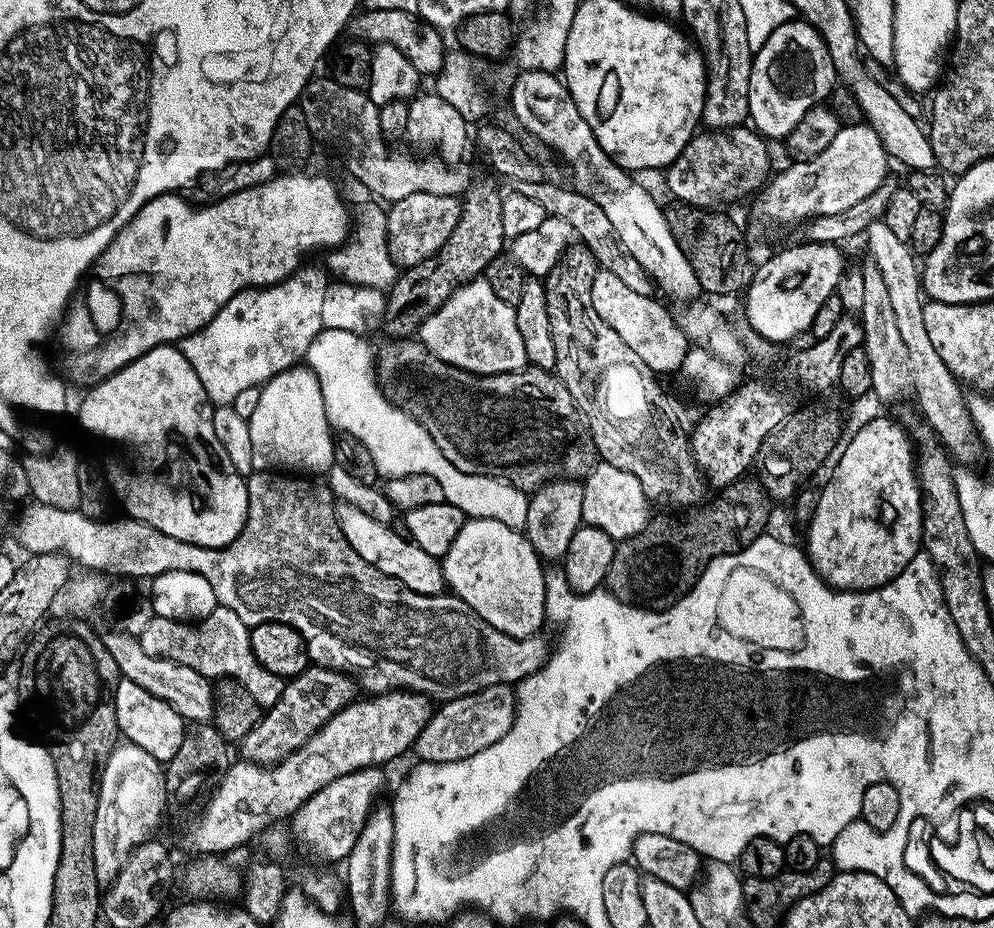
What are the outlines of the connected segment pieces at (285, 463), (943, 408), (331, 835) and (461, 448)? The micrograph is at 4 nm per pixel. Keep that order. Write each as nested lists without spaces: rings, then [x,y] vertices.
[[[297,366],[295,368],[287,368],[285,372],[279,372],[273,380],[269,380],[267,384],[260,388],[261,397],[258,406],[255,407],[254,414],[248,418],[250,426],[250,446],[254,449],[254,458],[252,459],[252,467],[256,470],[291,470],[296,474],[312,474],[308,472],[320,472],[326,474],[336,463],[336,441],[334,439],[334,429],[326,418],[326,406],[322,398],[322,386],[318,382],[318,378],[313,374],[312,369],[307,366]]]
[[[883,218],[874,221],[867,228],[867,238],[868,252],[872,255],[869,256],[871,263],[878,266],[882,282],[886,282],[886,290],[890,290],[890,307],[893,308],[894,318],[898,322],[898,331],[902,333],[902,342],[906,342],[906,350],[910,354],[911,391],[916,392],[916,404],[924,415],[923,423],[932,429],[940,443],[945,446],[968,444],[974,440],[974,429],[970,423],[965,397],[960,397],[961,385],[946,366],[946,362],[942,362],[938,350],[934,350],[930,334],[926,334],[924,321],[926,300],[922,295],[921,265],[909,241],[896,237],[890,231],[890,226],[886,226]]]
[[[363,768],[357,772],[346,774],[342,778],[334,778],[330,786],[322,786],[318,794],[314,794],[304,805],[290,817],[290,832],[298,841],[304,840],[304,844],[316,856],[321,856],[324,860],[347,861],[350,850],[362,830],[362,826],[368,820],[368,815],[372,813],[374,801],[372,796],[376,796],[384,788],[384,776],[380,768]]]
[[[396,338],[393,344],[378,348],[375,357],[376,378],[384,395],[397,408],[408,412],[434,438],[434,446],[466,474],[497,476],[507,484],[529,494],[552,480],[583,478],[596,467],[598,457],[594,438],[580,408],[570,398],[570,390],[555,374],[546,368],[522,369],[521,372],[503,372],[493,376],[476,376],[461,368],[442,362],[416,338]]]

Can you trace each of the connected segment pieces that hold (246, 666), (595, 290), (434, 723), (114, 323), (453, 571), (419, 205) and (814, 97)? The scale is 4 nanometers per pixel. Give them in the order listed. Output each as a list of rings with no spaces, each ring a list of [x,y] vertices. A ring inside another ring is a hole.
[[[218,606],[206,619],[195,622],[153,615],[150,626],[142,630],[138,639],[146,654],[172,660],[182,666],[190,666],[190,670],[198,670],[198,674],[209,678],[237,680],[239,684],[246,686],[246,690],[250,690],[254,702],[258,702],[262,710],[272,708],[274,702],[282,698],[285,677],[270,674],[270,670],[263,668],[258,658],[254,658],[251,631],[248,625],[242,622],[242,618],[234,614],[234,610]]]
[[[603,270],[597,271],[590,290],[598,318],[602,318],[602,322],[606,322],[606,326],[610,326],[614,334],[618,334],[618,338],[622,338],[622,342],[626,342],[626,346],[630,346],[630,350],[634,350],[634,354],[646,362],[646,366],[650,366],[657,374],[676,372],[684,364],[690,347],[689,338],[680,328],[677,317],[673,313],[671,316],[658,301],[651,300],[648,295],[647,291],[630,290],[622,278],[614,278],[614,274]]]
[[[513,685],[486,686],[469,696],[443,701],[433,711],[422,734],[418,734],[414,752],[420,755],[419,759],[425,764],[445,764],[470,758],[478,754],[478,750],[486,750],[486,746],[494,746],[494,742],[498,742],[502,734],[510,730],[515,717],[516,694]]]
[[[308,170],[285,171],[283,174],[278,174],[270,182],[250,186],[250,190],[238,190],[229,196],[222,196],[211,202],[201,203],[201,208],[191,208],[183,200],[183,195],[180,194],[156,196],[150,202],[146,202],[146,206],[142,206],[142,210],[138,210],[138,214],[134,214],[134,218],[130,218],[128,225],[117,234],[114,242],[96,261],[94,275],[87,281],[87,284],[89,283],[88,297],[85,300],[73,299],[69,303],[67,312],[64,313],[64,319],[58,325],[58,340],[60,336],[61,342],[64,343],[65,373],[63,372],[63,375],[69,381],[72,379],[74,383],[84,384],[83,386],[96,384],[110,374],[122,370],[122,366],[134,362],[139,356],[149,352],[150,349],[156,348],[160,344],[175,345],[177,342],[185,340],[190,334],[197,332],[198,329],[205,328],[214,318],[214,314],[218,314],[218,310],[222,310],[222,306],[226,306],[226,302],[230,302],[230,298],[234,298],[234,294],[245,292],[248,288],[265,288],[271,284],[282,282],[287,276],[291,276],[297,268],[301,267],[303,260],[300,259],[308,251],[316,252],[319,248],[331,250],[344,244],[350,233],[350,212],[348,216],[348,208],[344,205],[339,190],[326,177],[311,176],[310,173],[304,171]]]
[[[490,518],[465,519],[462,530],[458,530],[458,538],[454,538],[450,550],[442,557],[442,567],[444,582],[451,595],[466,602],[466,606],[490,622],[490,626],[511,636],[522,637],[537,635],[540,627],[546,624],[546,605],[550,595],[544,589],[545,565],[523,531],[502,526],[502,522],[494,522]]]
[[[410,194],[410,198],[395,201],[387,209],[388,244],[392,259],[401,269],[412,268],[418,262],[436,255],[438,249],[454,234],[460,217],[460,200],[446,194]]]
[[[790,18],[785,24],[777,24],[772,32],[763,37],[759,48],[755,49],[750,70],[750,88],[748,90],[748,120],[751,127],[765,138],[780,136],[786,138],[802,122],[802,114],[815,104],[827,101],[831,97],[838,77],[830,62],[826,42],[818,34],[813,24],[803,18]]]

